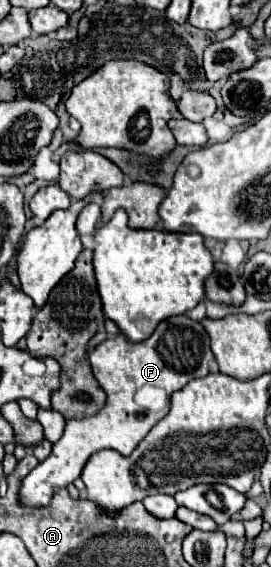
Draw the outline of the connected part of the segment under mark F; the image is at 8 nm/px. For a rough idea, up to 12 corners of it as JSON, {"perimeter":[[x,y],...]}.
{"perimeter":[[186,315],[140,343],[90,353],[106,405],[66,421],[20,487],[48,505],[88,457],[128,457],[170,395],[210,373],[210,339]]}

